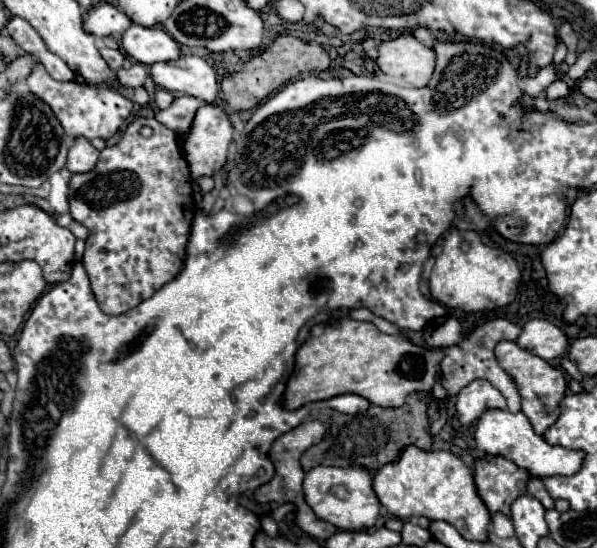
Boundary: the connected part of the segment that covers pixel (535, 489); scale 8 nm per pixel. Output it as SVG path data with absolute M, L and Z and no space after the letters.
M530 478L530 482L528 482L528 494L534 496L536 500L540 500L540 504L542 504L546 510L554 508L554 500L552 500L550 494L546 492L546 488L544 488L544 484L542 484L540 478Z

